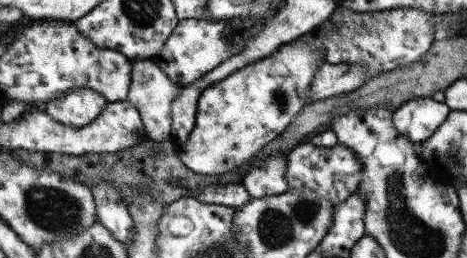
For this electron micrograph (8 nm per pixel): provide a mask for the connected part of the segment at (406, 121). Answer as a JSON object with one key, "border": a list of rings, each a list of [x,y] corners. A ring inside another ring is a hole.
{"border":[[[431,97],[414,98],[393,111],[393,126],[401,136],[413,143],[421,143],[443,124],[450,113],[444,102]]]}

